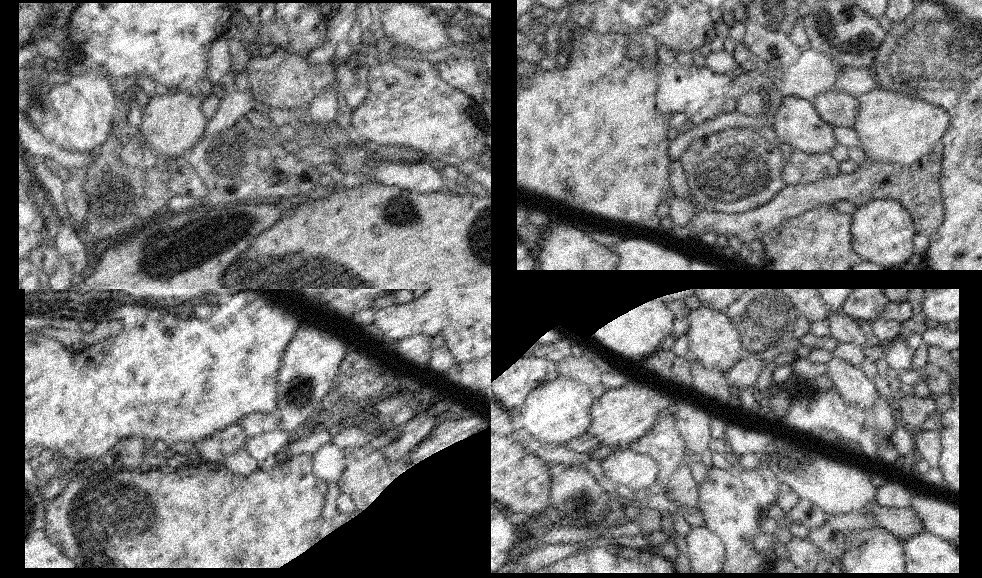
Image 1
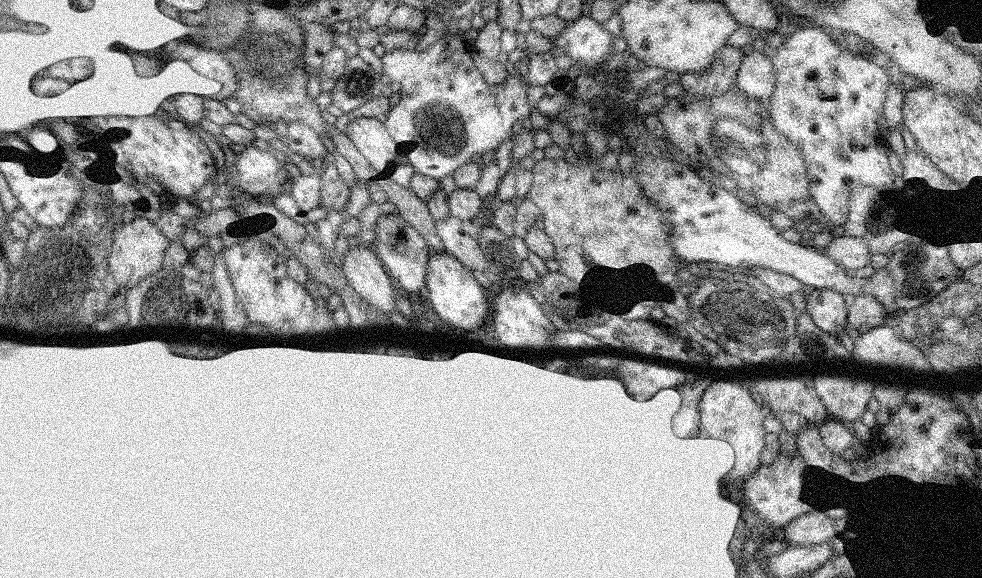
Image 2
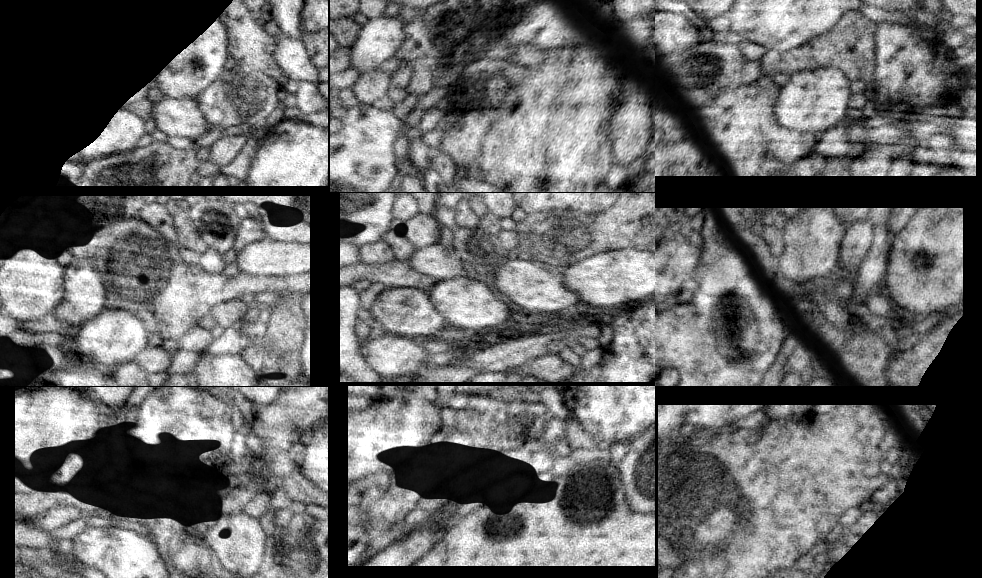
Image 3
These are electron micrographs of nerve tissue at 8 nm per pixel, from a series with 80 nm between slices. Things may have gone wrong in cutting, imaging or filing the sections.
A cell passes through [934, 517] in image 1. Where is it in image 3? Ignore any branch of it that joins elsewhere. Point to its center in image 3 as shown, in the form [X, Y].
[439, 263]

